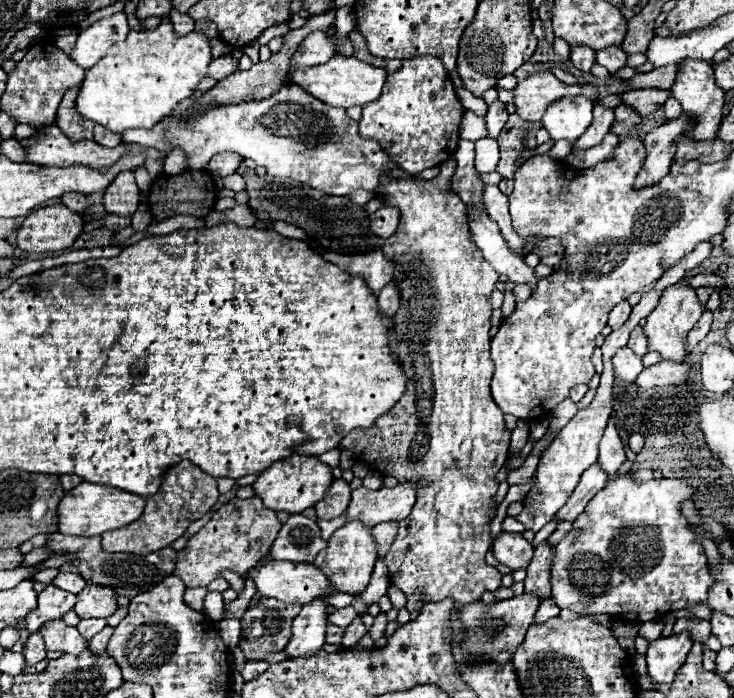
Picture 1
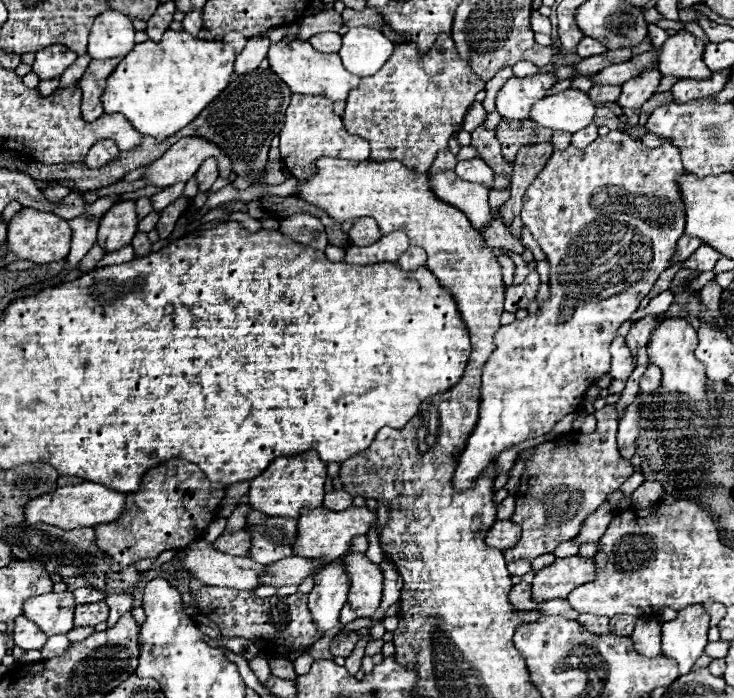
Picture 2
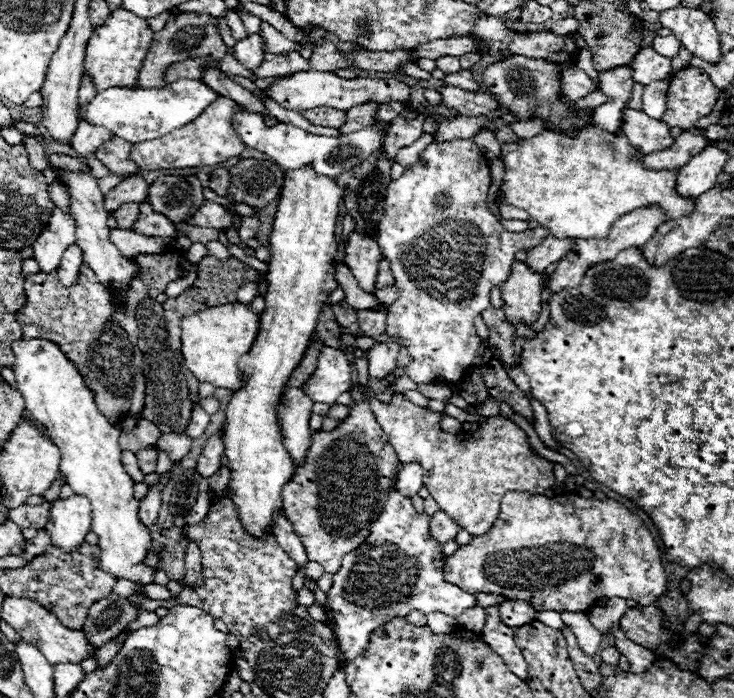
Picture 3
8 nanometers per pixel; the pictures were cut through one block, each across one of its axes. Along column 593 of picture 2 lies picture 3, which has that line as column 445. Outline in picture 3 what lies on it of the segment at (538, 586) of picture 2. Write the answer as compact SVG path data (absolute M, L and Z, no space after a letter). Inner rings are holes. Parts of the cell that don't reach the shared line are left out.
M518 492L506 494L496 526L492 526L488 534L472 538L466 546L460 546L452 556L448 556L444 562L444 578L470 594L500 594L506 600L532 602L536 610L556 612L586 612L598 596L632 598L646 606L654 604L666 592L666 572L660 552L638 514L612 498L592 500L570 492L554 498Z

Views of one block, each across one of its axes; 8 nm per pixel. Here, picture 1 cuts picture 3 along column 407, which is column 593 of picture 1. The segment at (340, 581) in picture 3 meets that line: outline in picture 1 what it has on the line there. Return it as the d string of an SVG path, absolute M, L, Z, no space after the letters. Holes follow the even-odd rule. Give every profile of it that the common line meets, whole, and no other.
M610 420L600 440L598 452L598 464L608 474L608 480L604 488L588 502L584 512L578 514L578 518L572 522L570 532L554 546L550 586L552 598L560 608L586 614L624 614L626 620L642 624L660 618L668 610L682 610L702 604L702 598L706 598L708 588L714 580L706 568L704 548L696 540L694 532L686 528L686 518L680 512L680 502L692 496L690 482L678 478L662 478L638 484L632 472L616 476L624 460L626 454L622 440L618 436L614 420Z

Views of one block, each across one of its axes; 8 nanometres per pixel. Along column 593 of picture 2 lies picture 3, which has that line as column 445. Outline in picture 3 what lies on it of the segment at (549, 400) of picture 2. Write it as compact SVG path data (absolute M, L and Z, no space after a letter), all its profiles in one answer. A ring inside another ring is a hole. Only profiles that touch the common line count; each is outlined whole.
M444 142L444 146L430 144L420 160L406 168L398 180L392 180L384 200L384 218L380 220L378 246L382 256L390 262L398 300L390 306L386 334L406 340L412 362L404 368L394 368L390 380L408 376L416 384L456 384L468 374L470 364L480 348L480 338L474 328L474 318L490 306L490 288L508 280L514 254L532 250L550 236L544 226L524 232L508 232L498 218L488 210L490 168L488 160L474 142Z

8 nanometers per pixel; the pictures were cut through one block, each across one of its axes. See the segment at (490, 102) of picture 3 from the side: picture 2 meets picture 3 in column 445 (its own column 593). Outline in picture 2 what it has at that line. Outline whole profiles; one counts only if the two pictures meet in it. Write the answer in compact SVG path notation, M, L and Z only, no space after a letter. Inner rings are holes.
M592 86L588 96L596 106L602 106L604 102L616 102L620 90L620 86Z

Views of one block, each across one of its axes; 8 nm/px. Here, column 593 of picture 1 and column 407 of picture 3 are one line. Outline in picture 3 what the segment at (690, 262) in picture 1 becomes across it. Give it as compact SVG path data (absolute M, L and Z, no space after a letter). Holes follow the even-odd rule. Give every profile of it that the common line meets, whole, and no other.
M396 394L390 404L370 398L376 422L388 434L402 466L418 462L428 478L422 484L430 490L438 508L446 512L470 536L486 534L498 520L500 502L506 492L518 490L528 494L546 494L554 486L552 464L534 456L524 430L501 415L491 416L472 433L458 435L440 430L440 412L414 406Z

